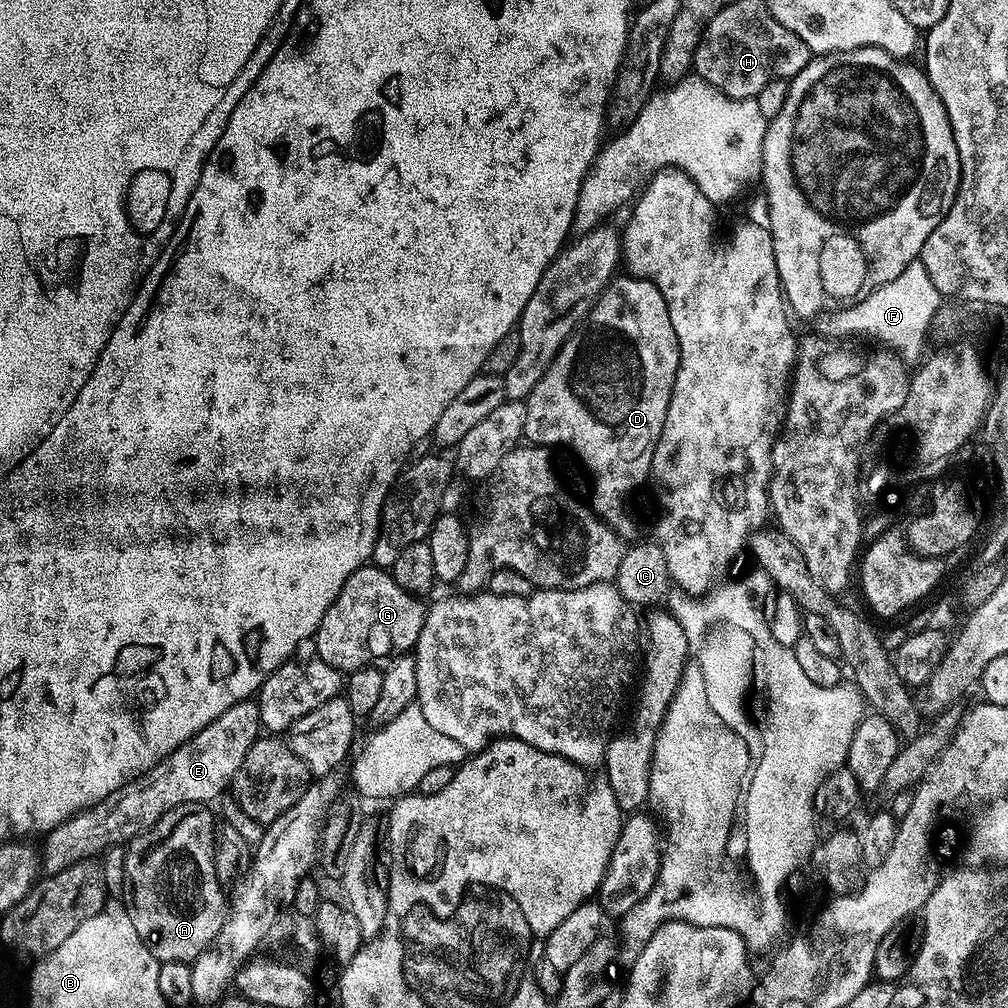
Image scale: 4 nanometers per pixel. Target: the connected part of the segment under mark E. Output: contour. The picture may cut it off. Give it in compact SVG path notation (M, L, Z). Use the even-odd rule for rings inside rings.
M249 698L230 706L226 714L222 714L210 726L206 726L201 732L197 732L194 738L190 738L178 750L174 750L162 762L158 762L146 774L131 780L126 786L122 786L114 794L110 794L102 802L98 802L92 808L79 812L66 822L58 825L54 831L47 833L42 844L42 864L47 873L61 872L66 866L74 866L83 860L91 860L99 857L104 849L112 844L124 844L133 840L135 836L141 836L146 830L150 830L170 810L174 810L183 804L203 805L204 800L212 800L220 796L235 781L238 770L246 758L246 750L254 746L254 742L261 735L260 706L255 699Z

